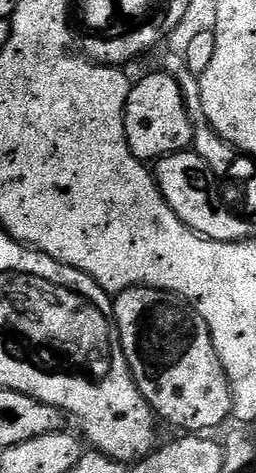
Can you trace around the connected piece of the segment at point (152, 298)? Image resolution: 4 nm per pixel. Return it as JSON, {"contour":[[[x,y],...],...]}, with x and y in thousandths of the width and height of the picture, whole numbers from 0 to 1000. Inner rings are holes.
{"contour":[[[512,605],[441,630],[441,674],[473,712],[473,734],[543,829],[633,894],[664,892],[707,913],[832,913],[910,871],[902,812],[840,744],[824,702],[777,660],[715,630],[605,605]]]}

